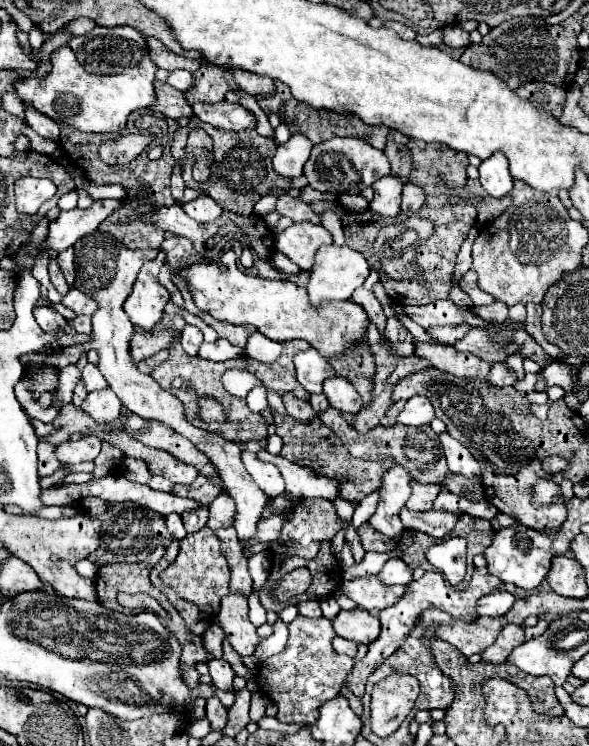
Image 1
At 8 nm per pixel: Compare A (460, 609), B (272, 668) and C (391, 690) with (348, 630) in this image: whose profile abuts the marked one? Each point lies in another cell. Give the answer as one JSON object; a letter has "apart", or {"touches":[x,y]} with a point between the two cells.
{"A":{"touches":[380,629]},"B":{"touches":[333,628]},"C":"apart"}

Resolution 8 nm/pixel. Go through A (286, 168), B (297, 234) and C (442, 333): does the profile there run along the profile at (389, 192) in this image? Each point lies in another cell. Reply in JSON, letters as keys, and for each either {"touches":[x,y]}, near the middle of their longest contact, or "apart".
{"A":"apart","B":"apart","C":"apart"}

